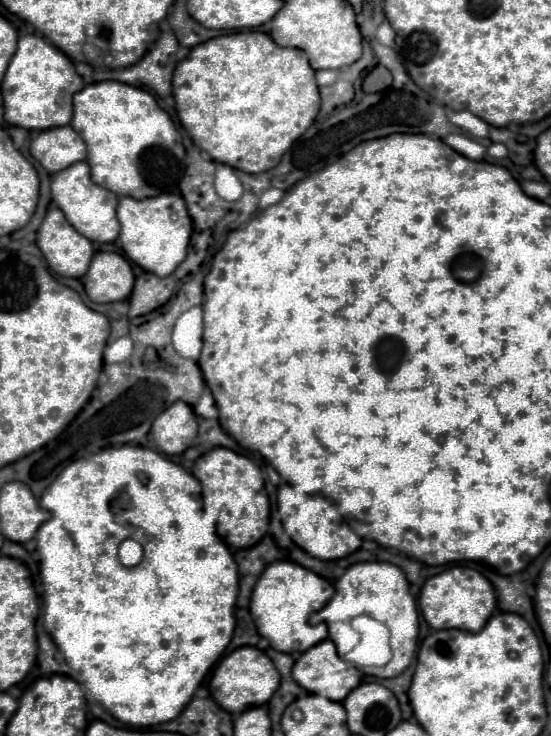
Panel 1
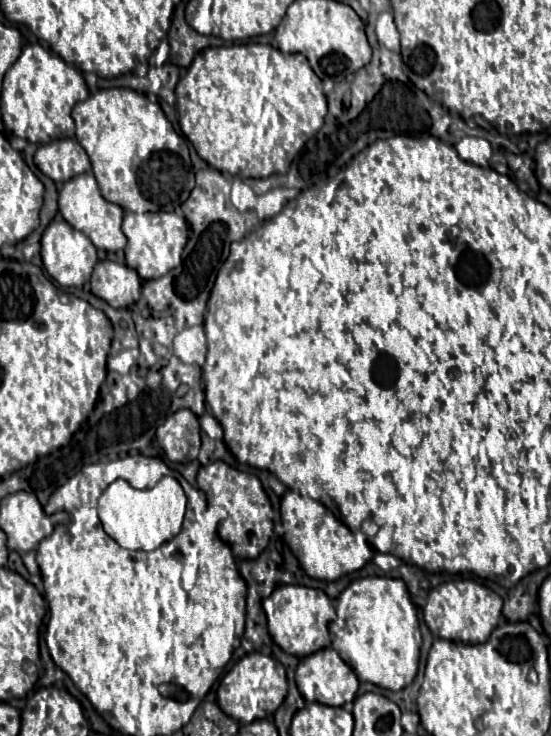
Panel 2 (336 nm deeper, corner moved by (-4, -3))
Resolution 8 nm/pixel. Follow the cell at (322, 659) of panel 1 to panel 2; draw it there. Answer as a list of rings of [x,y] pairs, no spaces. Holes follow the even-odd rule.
[[[324,648],[300,660],[296,668],[296,684],[300,694],[310,702],[320,702],[326,706],[344,706],[346,702],[354,700],[360,682],[352,668],[340,658],[340,654],[334,648]]]

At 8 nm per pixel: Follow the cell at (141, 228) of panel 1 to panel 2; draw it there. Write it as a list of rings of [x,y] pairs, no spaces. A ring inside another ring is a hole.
[[[125,212],[122,232],[126,234],[126,264],[136,268],[142,280],[152,280],[168,274],[180,262],[182,250],[186,246],[188,224],[184,216],[176,212],[154,212],[154,214],[134,214]]]

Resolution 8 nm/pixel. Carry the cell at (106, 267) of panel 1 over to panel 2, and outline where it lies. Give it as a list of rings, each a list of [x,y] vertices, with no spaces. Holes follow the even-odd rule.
[[[102,260],[96,264],[92,278],[92,294],[106,300],[114,308],[126,308],[140,298],[140,276],[134,268]]]

